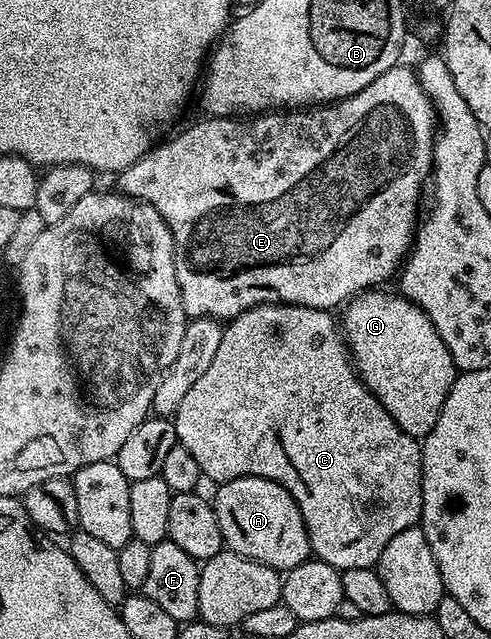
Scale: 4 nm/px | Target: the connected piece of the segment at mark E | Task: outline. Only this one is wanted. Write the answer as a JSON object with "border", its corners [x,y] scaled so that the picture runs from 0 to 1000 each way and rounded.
{"border":[[[804,103],[782,110],[766,128],[749,128],[741,141],[670,166],[640,166],[629,172],[552,172],[515,185],[432,182],[411,185],[405,194],[373,203],[365,213],[348,211],[301,233],[269,260],[238,277],[238,293],[255,305],[308,319],[334,341],[354,380],[358,441],[367,448],[367,466],[375,473],[381,496],[424,495],[430,501],[466,504],[489,491],[519,482],[523,476],[609,476],[629,482],[662,482],[703,477],[729,462],[778,448],[784,438],[800,440],[835,397],[843,366],[855,349],[851,318],[864,313],[864,283],[884,260],[884,222],[888,218],[888,171],[884,160],[855,135],[849,111],[841,105]]]}

